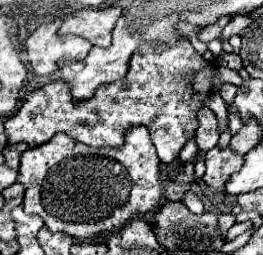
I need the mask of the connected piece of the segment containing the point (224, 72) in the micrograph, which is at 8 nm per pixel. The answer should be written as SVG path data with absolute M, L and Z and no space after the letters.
M217 67L215 69L215 83L213 83L213 87L215 89L219 89L221 85L225 85L225 83L231 83L231 85L241 85L241 77L237 75L237 71L233 71L233 69L225 69L225 67Z

